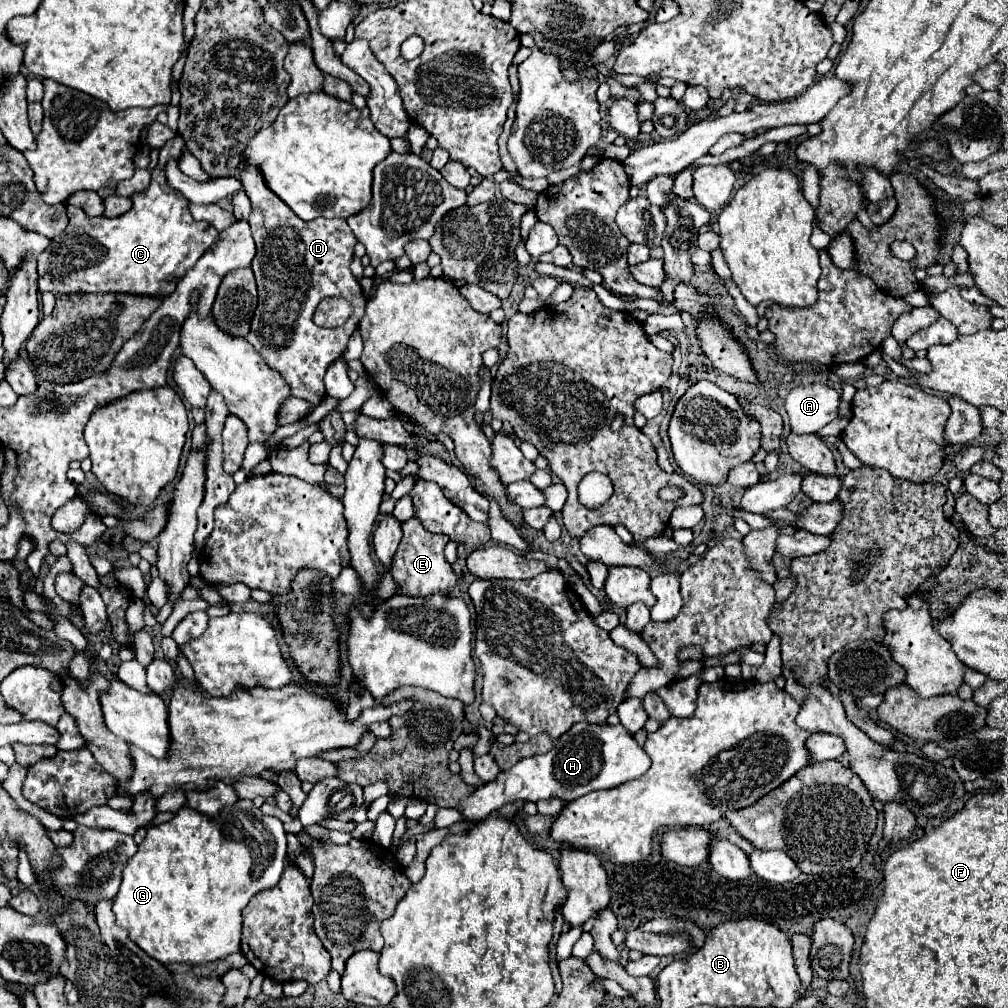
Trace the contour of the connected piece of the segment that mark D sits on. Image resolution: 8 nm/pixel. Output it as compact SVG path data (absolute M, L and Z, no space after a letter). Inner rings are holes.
M243 168L241 184L251 200L249 226L257 244L251 268L259 290L251 332L245 340L269 368L283 376L291 388L291 396L307 400L311 410L315 410L325 398L323 376L329 364L343 356L365 312L367 296L349 270L357 238L345 220L315 218L313 222L303 222L299 216L291 214L291 208L271 194L255 168ZM327 296L341 296L353 304L353 316L341 328L319 328L311 320L319 300Z

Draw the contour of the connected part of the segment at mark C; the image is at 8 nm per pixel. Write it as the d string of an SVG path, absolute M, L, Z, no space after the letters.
M175 136L159 152L159 164L151 172L151 184L145 192L131 196L131 210L123 216L89 218L81 208L67 206L69 226L65 232L39 254L37 284L39 292L59 294L97 294L97 292L129 292L137 296L167 298L175 290L175 282L211 248L219 232L209 222L195 222L187 210L189 200L167 186L167 158L179 158L183 138Z

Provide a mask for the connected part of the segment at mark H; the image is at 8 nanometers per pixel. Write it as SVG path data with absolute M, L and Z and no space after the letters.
M577 722L557 740L557 744L549 752L519 760L513 768L499 772L499 776L493 782L479 786L471 796L463 798L457 810L461 812L463 822L473 824L489 816L491 812L499 810L503 804L515 800L537 802L537 800L561 798L571 802L593 790L615 788L619 784L635 780L643 776L649 766L651 760L647 752L643 750L641 744L637 744L633 734L627 732L623 724L611 726L611 724Z

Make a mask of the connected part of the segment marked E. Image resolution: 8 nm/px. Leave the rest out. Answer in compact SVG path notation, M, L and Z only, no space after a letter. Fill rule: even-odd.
M411 518L401 524L403 526L403 540L395 554L395 564L391 566L391 576L399 584L399 592L407 596L431 596L435 592L447 594L455 586L455 572L451 564L447 564L443 556L443 548L449 542L447 536L431 534L419 524L419 520Z

